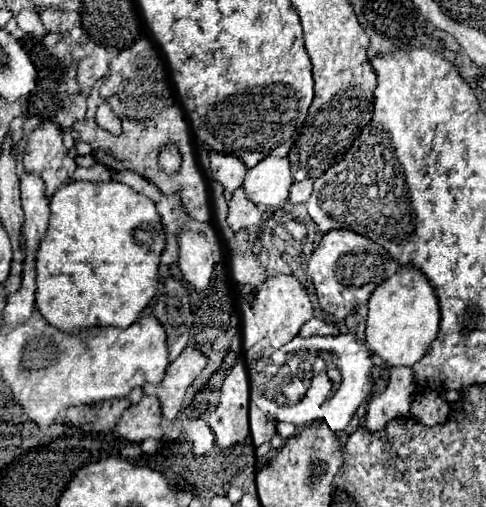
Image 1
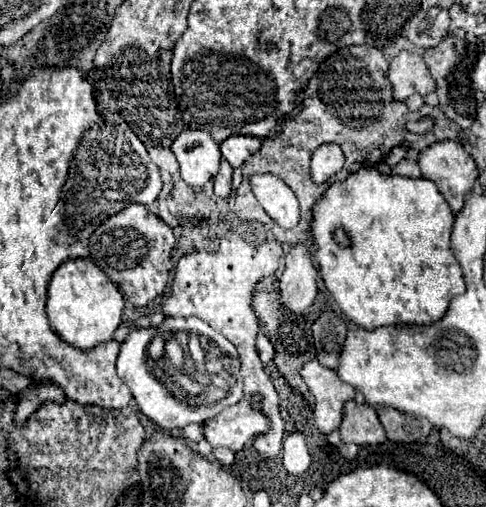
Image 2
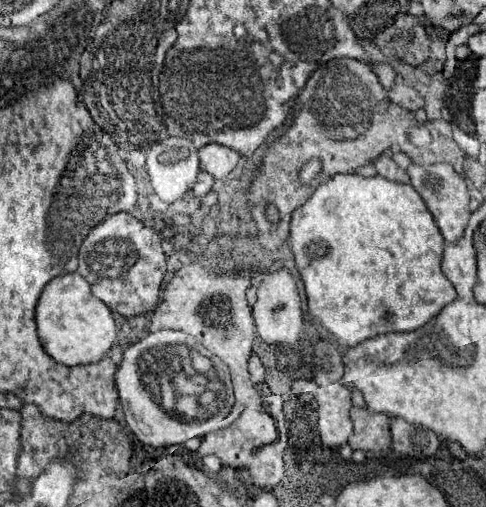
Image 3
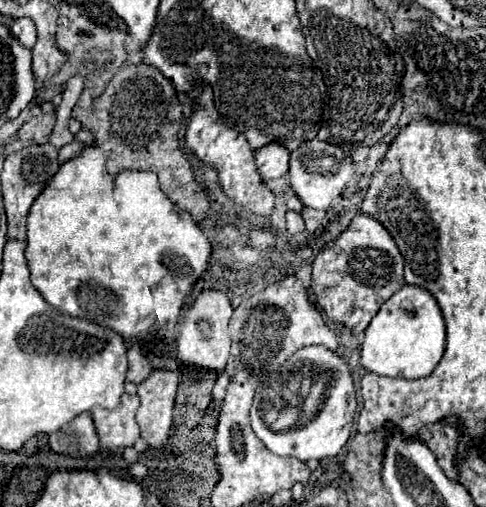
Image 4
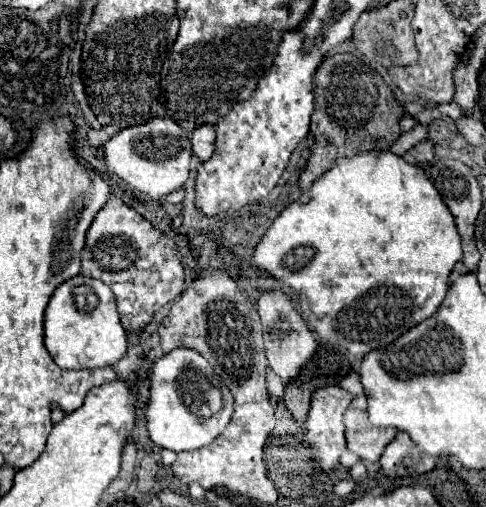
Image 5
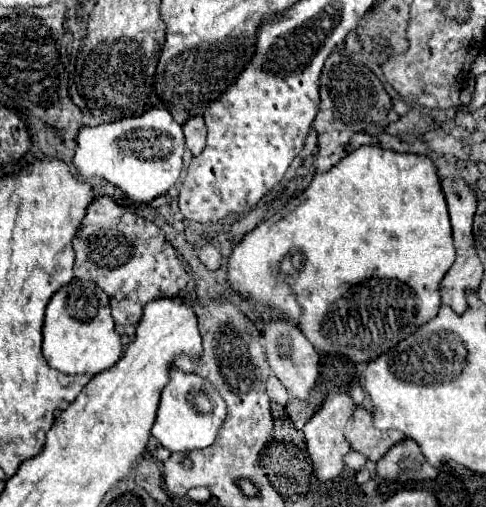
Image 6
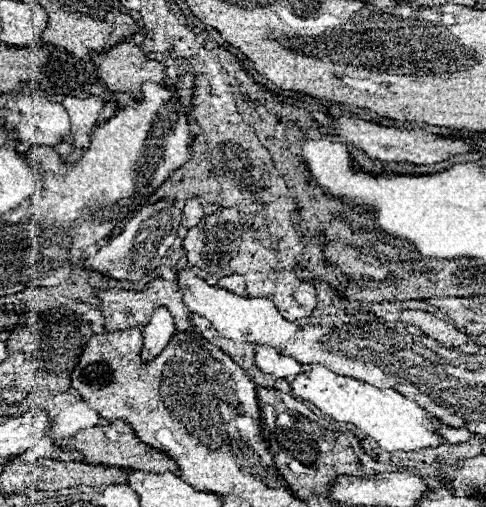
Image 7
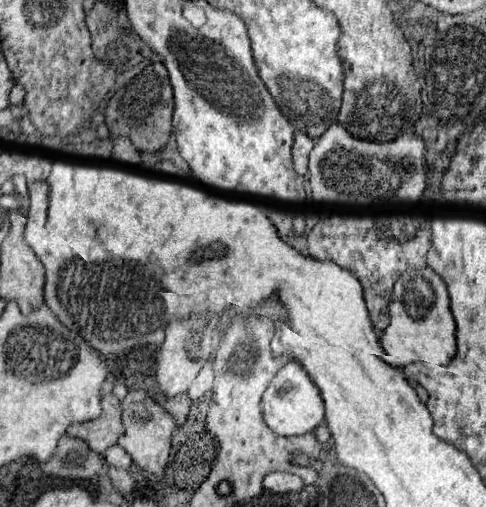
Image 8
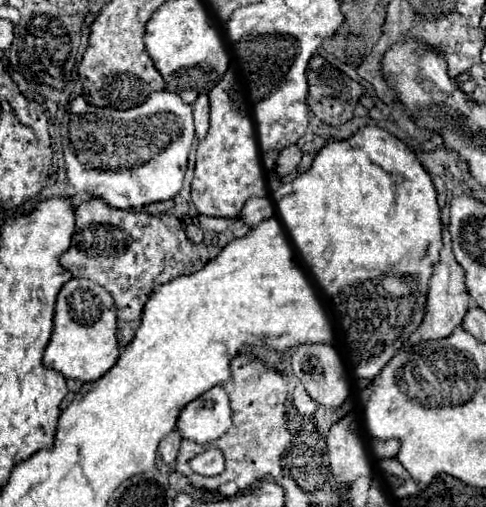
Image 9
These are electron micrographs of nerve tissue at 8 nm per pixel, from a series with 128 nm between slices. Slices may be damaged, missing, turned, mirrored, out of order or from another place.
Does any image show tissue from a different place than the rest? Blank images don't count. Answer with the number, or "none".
7

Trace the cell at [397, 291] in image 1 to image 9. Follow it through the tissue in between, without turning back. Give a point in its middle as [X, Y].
[85, 344]

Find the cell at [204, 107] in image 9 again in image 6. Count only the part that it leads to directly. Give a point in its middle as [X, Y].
[194, 128]

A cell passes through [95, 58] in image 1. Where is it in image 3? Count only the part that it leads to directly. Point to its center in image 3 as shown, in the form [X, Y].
[406, 97]

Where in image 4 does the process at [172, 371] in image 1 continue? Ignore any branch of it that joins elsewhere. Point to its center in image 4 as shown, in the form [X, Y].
[155, 413]

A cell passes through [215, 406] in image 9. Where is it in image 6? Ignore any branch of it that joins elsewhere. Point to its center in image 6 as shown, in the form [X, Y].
[174, 429]

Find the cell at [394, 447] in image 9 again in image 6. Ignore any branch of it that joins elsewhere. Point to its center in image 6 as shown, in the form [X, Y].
[359, 431]

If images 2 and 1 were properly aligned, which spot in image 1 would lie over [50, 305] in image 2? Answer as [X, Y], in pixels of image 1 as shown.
[431, 324]

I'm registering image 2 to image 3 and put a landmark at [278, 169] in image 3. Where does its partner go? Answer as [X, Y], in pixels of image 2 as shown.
[290, 157]

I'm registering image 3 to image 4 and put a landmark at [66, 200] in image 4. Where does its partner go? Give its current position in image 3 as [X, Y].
[407, 217]

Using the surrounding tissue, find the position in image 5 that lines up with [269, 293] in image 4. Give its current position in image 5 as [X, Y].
[220, 280]

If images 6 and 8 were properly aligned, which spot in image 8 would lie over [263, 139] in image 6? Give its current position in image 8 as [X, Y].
[227, 159]

